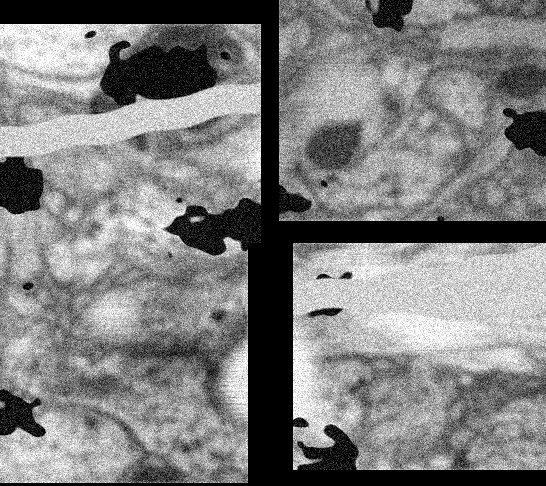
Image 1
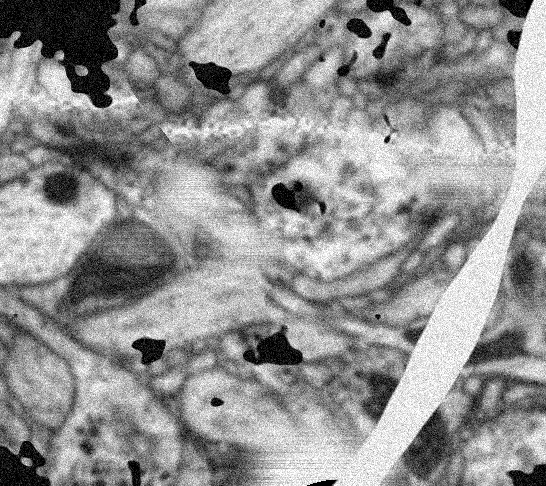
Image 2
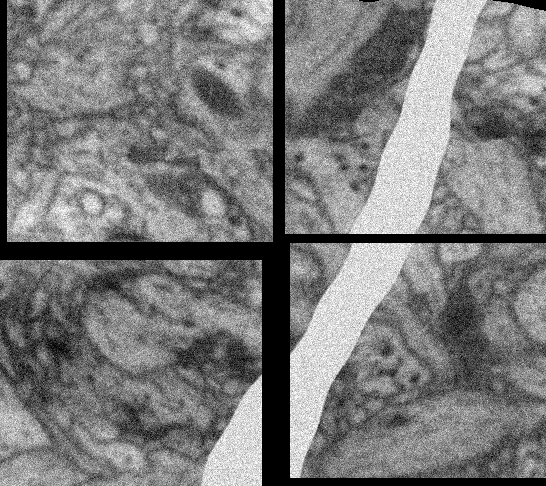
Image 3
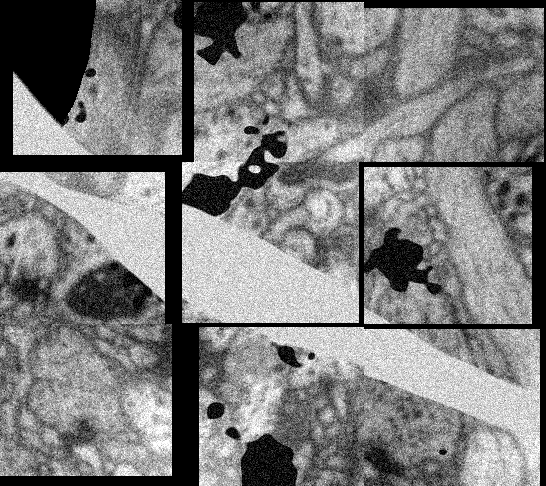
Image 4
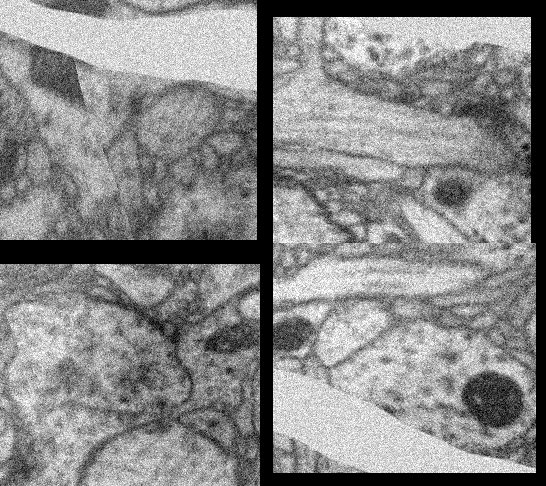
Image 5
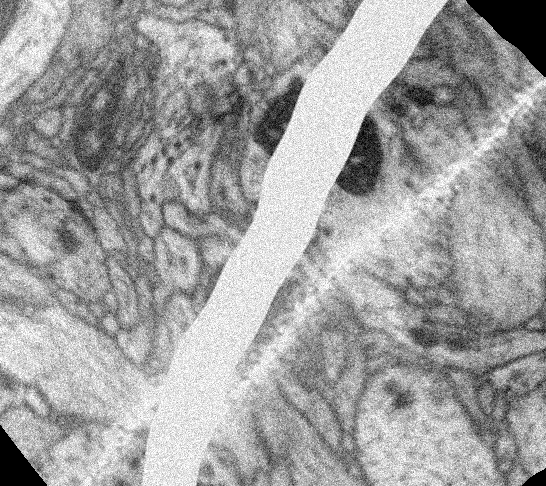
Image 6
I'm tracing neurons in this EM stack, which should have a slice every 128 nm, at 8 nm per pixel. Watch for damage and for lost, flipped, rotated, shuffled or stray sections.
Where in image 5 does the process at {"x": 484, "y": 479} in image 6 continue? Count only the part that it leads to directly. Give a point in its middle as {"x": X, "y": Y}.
{"x": 171, "y": 481}

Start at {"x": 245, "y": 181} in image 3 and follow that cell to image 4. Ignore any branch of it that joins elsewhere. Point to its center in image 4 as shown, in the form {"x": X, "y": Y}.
{"x": 337, "y": 163}

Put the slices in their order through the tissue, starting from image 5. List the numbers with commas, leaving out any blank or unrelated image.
5, 1, 2, 6, 4, 3

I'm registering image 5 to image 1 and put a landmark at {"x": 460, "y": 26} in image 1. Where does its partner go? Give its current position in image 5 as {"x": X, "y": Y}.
{"x": 351, "y": 272}

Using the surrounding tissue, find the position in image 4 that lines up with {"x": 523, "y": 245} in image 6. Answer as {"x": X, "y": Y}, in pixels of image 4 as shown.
{"x": 157, "y": 37}

